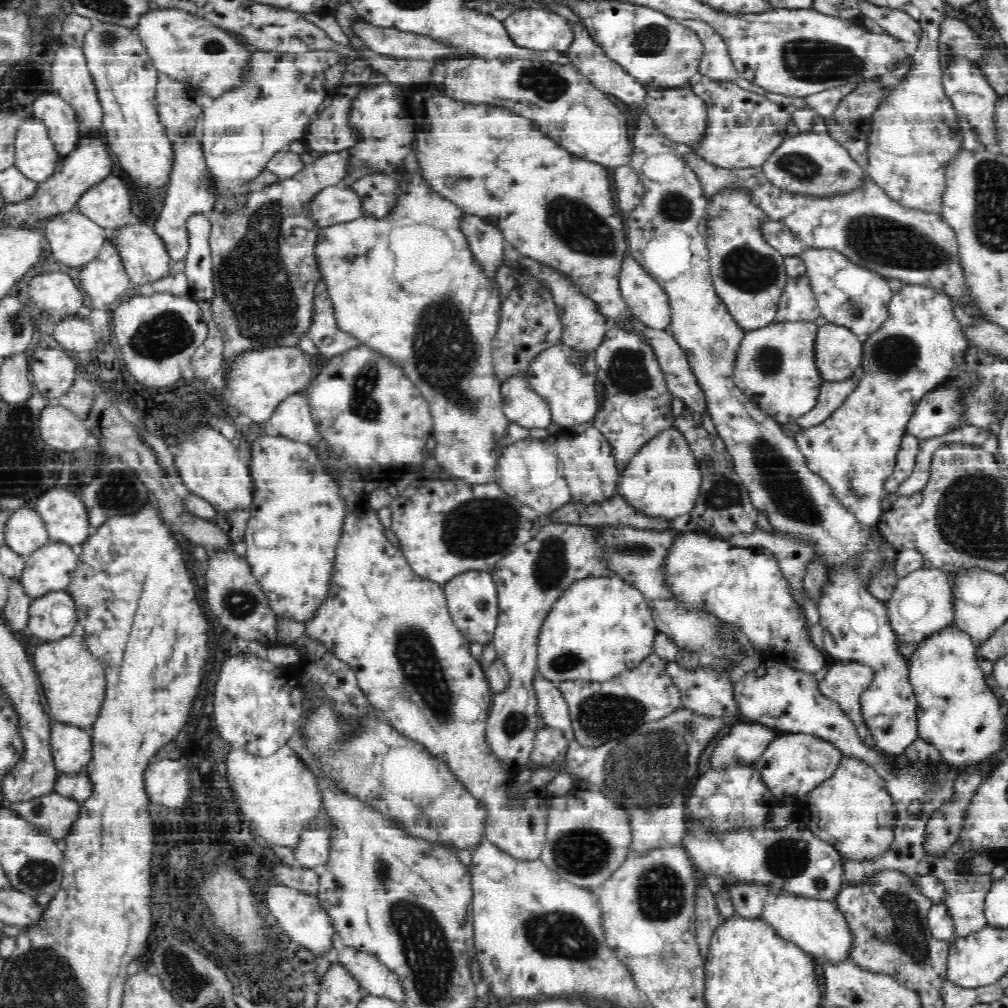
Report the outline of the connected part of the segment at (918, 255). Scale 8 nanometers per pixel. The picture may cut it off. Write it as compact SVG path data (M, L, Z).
M684 144L676 149L681 158L687 161L701 182L706 196L715 190L732 183L752 188L757 195L762 210L765 210L772 221L783 222L791 228L804 242L806 247L828 248L839 250L854 263L867 270L881 274L883 277L900 280L904 285L916 285L934 289L952 300L953 304L974 315L979 320L992 320L989 313L982 309L973 294L972 286L965 277L965 268L961 262L959 242L954 229L940 217L918 210L903 209L886 196L874 181L870 180L862 192L852 196L840 197L838 200L806 200L806 197L794 197L774 188L770 181L764 180L759 168L743 168L735 178L730 169L725 169L705 158L698 156Z

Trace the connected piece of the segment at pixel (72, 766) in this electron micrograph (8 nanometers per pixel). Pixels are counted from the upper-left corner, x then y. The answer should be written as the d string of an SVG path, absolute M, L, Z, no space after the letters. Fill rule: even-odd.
M58 723L51 728L54 763L60 773L85 770L92 759L92 746L90 731L78 725Z

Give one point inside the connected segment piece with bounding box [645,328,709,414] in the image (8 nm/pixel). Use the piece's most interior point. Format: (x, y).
(682, 383)

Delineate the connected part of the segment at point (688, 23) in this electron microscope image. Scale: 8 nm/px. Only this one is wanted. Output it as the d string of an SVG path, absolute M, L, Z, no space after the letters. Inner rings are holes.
M683 19L679 22L702 42L703 54L699 62L699 72L690 78L689 84L697 84L702 77L712 80L738 80L739 72L730 59L728 46L712 25L700 19Z

